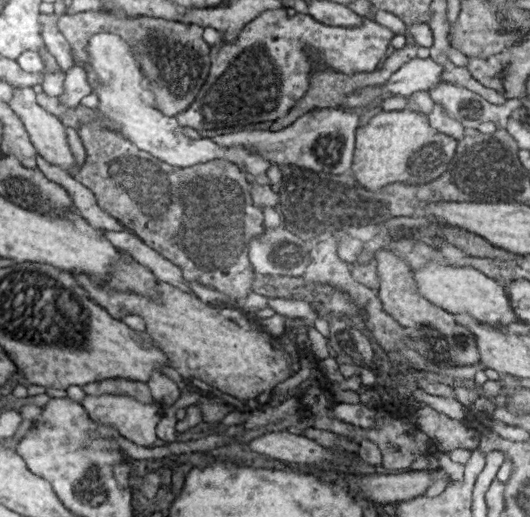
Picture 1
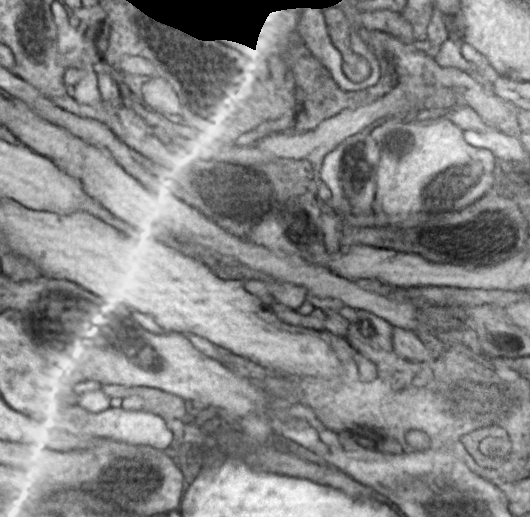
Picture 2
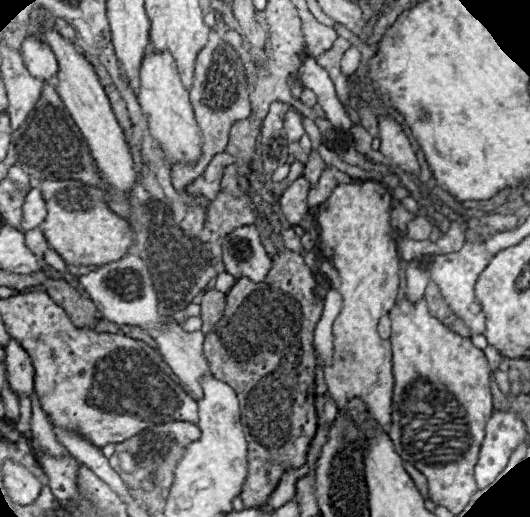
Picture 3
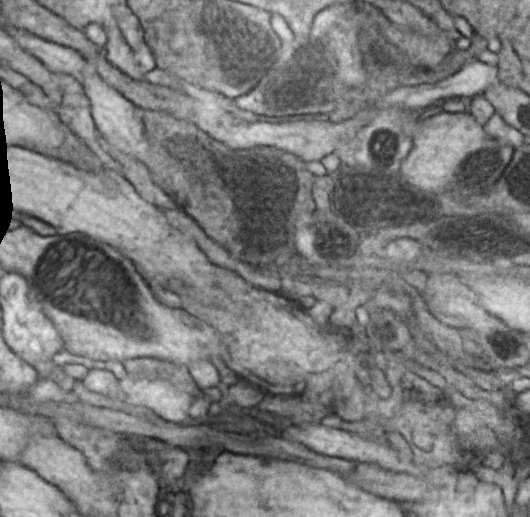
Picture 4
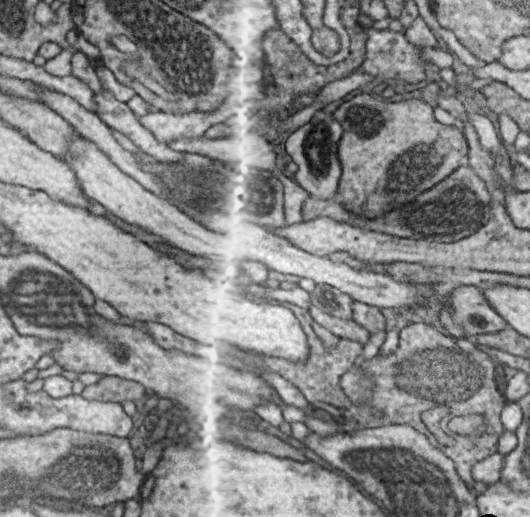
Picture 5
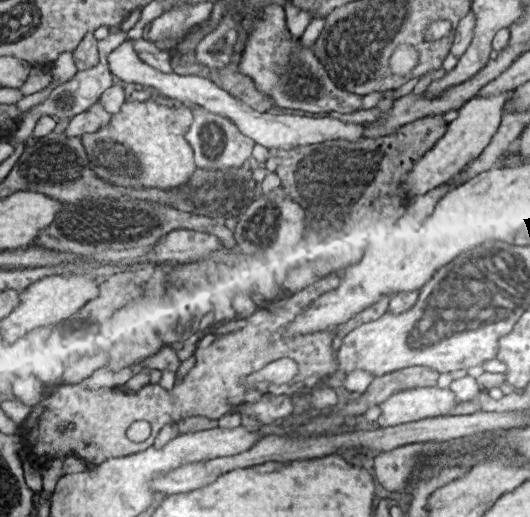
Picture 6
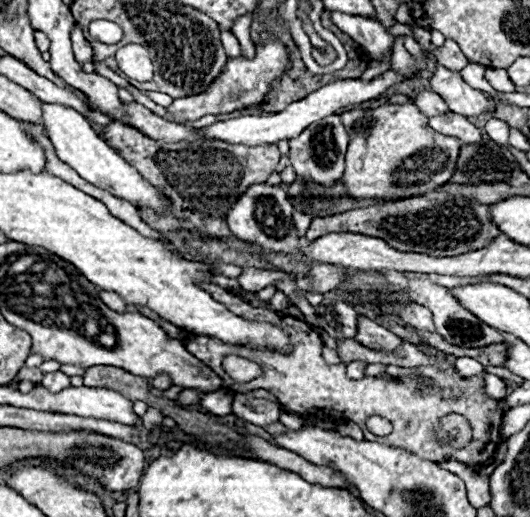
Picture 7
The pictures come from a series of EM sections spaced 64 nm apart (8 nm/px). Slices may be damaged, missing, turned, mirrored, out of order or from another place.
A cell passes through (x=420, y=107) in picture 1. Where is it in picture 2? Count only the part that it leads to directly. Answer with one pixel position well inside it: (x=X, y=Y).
(x=467, y=119)

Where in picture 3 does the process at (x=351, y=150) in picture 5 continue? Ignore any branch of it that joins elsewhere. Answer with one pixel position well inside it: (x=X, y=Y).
(x=81, y=227)

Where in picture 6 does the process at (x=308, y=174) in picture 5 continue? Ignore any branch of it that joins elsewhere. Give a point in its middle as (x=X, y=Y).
(x=217, y=145)

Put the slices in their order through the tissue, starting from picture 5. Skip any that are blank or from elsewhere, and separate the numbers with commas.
5, 2, 7, 6, 4, 1, 3

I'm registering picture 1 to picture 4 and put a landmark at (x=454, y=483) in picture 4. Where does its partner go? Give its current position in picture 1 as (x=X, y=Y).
(x=424, y=481)

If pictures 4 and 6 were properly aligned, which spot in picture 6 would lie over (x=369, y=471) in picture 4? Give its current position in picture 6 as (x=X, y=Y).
(x=190, y=468)

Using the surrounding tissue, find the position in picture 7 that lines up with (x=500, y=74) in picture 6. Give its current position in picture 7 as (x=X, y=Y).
(x=39, y=77)

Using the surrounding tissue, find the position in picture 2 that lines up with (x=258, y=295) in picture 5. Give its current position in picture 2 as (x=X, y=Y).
(x=295, y=322)

